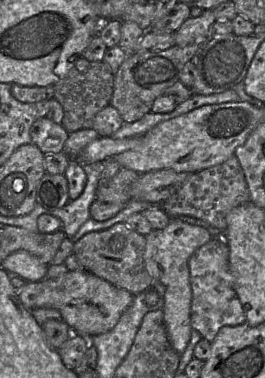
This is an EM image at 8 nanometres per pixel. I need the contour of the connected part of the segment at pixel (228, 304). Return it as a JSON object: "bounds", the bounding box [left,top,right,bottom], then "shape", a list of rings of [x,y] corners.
{"bounds":[189,236,246,343],"shape":[[[220,236],[198,248],[189,260],[190,285],[192,290],[190,322],[193,330],[212,343],[224,326],[246,323],[246,314],[234,289],[234,277],[229,268],[229,247]]]}

